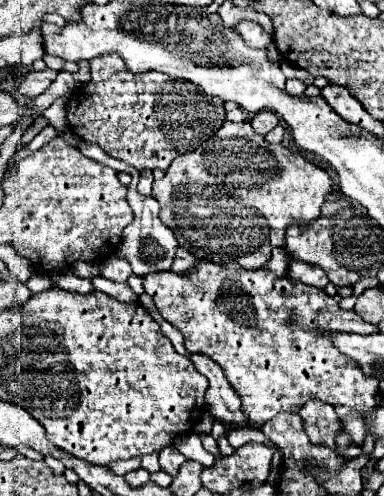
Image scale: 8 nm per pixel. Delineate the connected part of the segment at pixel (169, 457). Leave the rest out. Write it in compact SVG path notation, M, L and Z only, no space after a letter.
M173 444L169 448L165 448L165 452L159 452L159 464L171 478L175 478L175 474L179 472L183 462L185 462L185 456L181 456L181 452L177 452L177 448L173 448Z

